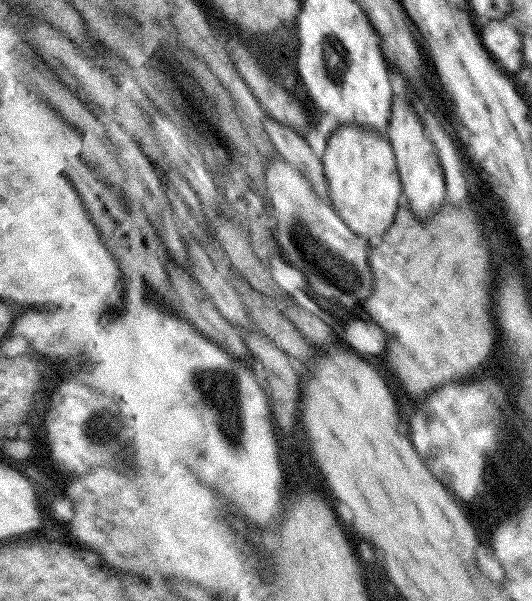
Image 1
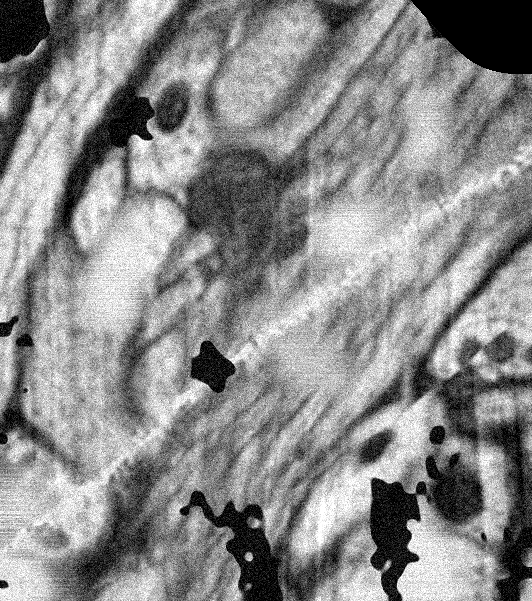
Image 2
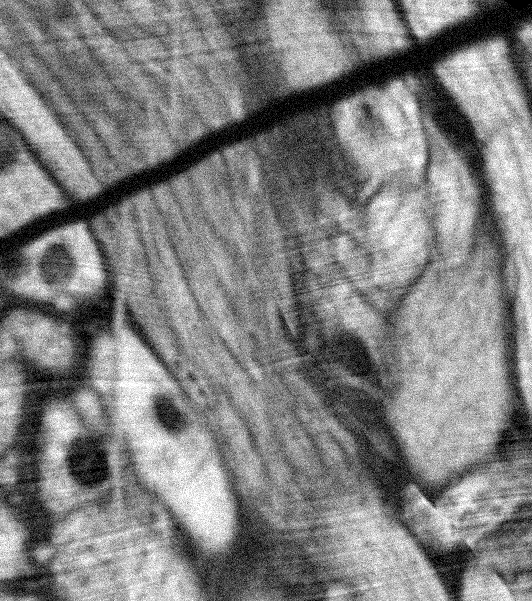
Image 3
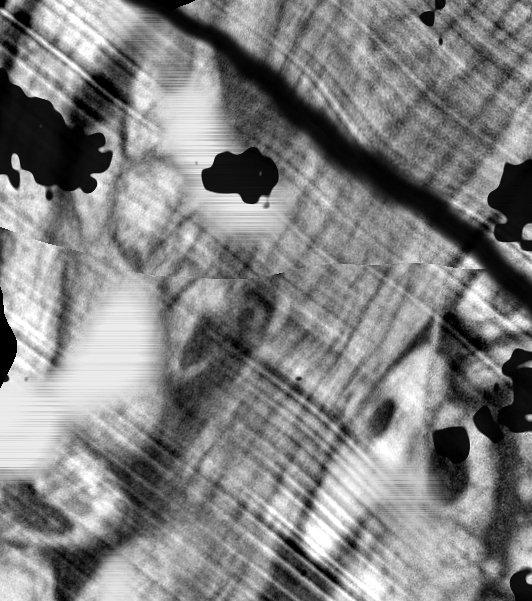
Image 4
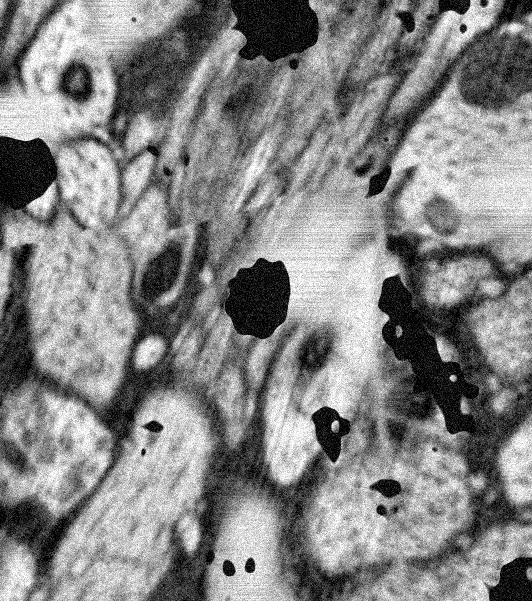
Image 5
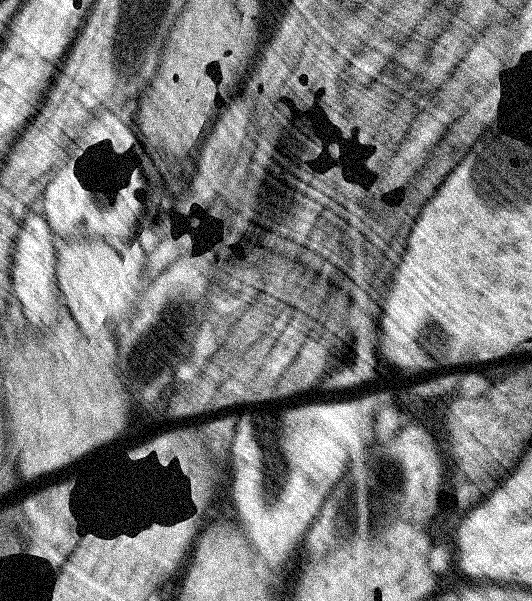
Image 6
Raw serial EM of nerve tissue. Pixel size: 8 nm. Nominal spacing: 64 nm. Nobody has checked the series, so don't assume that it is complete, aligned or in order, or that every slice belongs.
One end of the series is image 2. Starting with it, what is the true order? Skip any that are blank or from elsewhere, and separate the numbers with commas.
2, 4, 3, 5, 1, 6

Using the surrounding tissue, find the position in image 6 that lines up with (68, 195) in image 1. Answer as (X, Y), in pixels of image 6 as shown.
(417, 238)

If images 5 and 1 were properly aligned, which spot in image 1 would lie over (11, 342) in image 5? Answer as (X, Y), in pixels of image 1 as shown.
(518, 315)

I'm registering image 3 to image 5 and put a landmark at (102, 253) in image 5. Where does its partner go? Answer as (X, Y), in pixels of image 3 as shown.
(415, 332)

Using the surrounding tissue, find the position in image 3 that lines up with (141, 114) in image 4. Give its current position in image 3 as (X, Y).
(410, 119)

